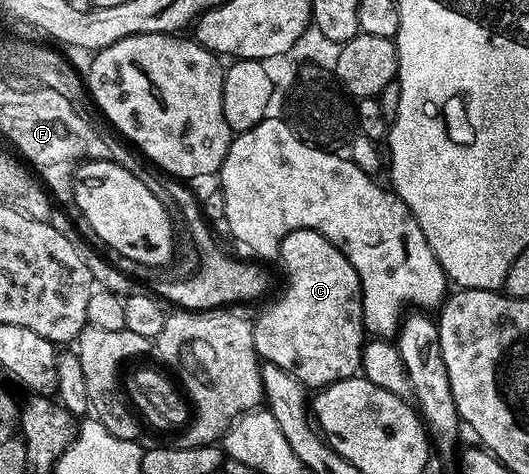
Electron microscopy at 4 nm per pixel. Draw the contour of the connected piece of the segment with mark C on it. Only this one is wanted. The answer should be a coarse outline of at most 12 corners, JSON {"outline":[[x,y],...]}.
{"outline":[[329,239],[279,244],[254,318],[266,364],[318,391],[360,372],[363,289]]}

